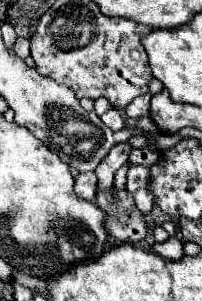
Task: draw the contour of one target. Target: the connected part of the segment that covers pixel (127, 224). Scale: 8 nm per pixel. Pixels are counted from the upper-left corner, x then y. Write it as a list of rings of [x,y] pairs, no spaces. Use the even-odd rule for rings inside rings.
[[[109,189],[97,193],[97,205],[105,211],[105,231],[117,241],[139,243],[147,235],[147,225],[133,203],[133,195],[127,189]]]

